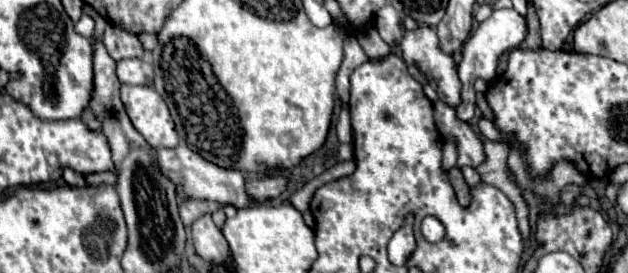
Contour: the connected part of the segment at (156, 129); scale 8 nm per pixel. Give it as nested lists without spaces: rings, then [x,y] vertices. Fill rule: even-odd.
[[[122,85],[120,99],[132,125],[144,135],[144,139],[152,147],[160,149],[178,145],[178,133],[174,129],[170,111],[164,99],[152,87]]]

